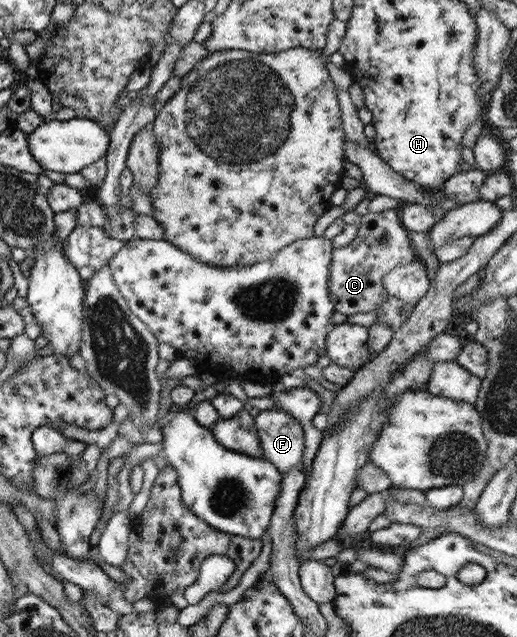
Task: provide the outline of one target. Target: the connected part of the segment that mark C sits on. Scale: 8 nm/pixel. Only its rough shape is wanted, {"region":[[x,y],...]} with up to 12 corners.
{"region":[[393,209],[362,216],[332,251],[329,292],[348,316],[378,309],[383,278],[418,259]]}

